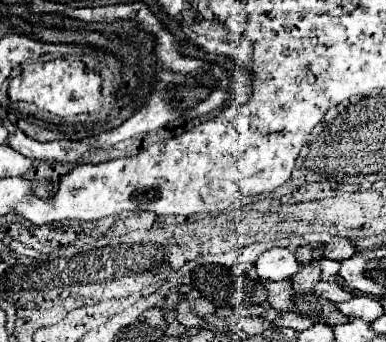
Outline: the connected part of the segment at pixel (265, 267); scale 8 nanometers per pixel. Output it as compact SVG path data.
M269 248L255 260L257 274L263 280L287 280L299 266L301 264L289 248Z

